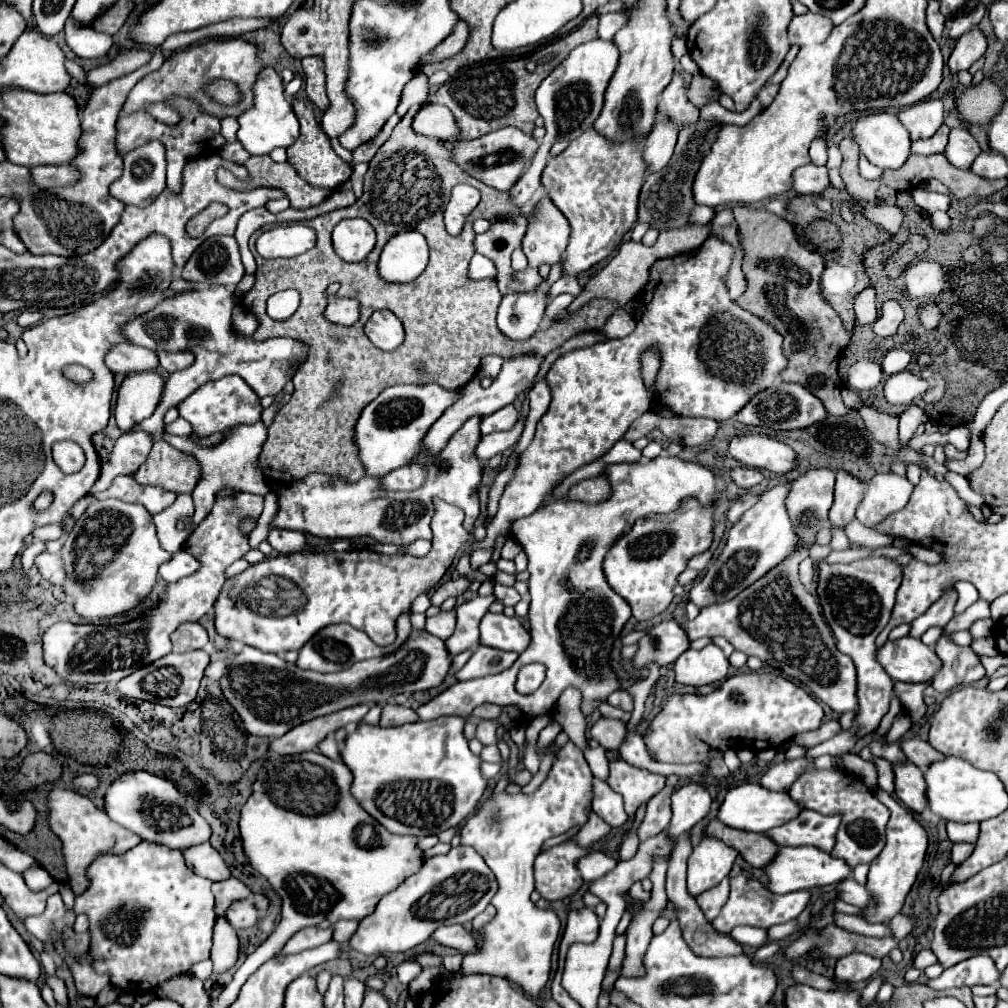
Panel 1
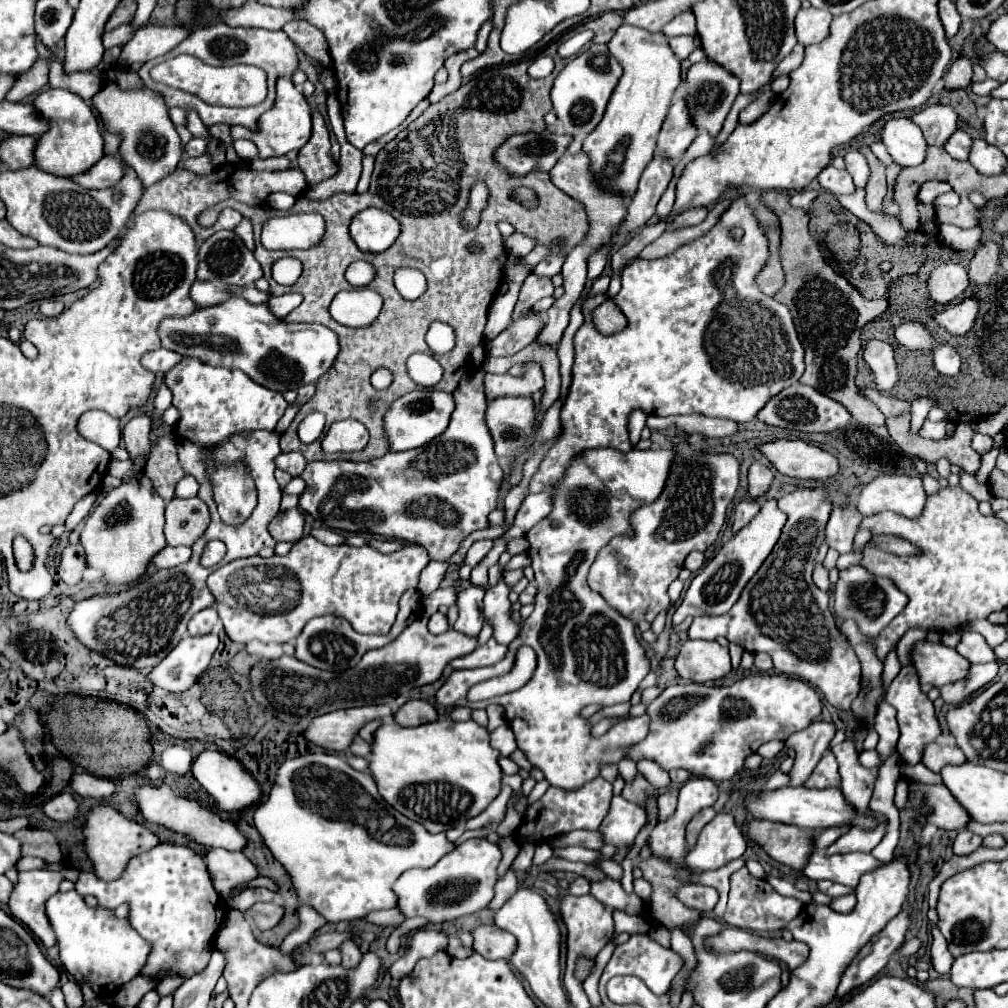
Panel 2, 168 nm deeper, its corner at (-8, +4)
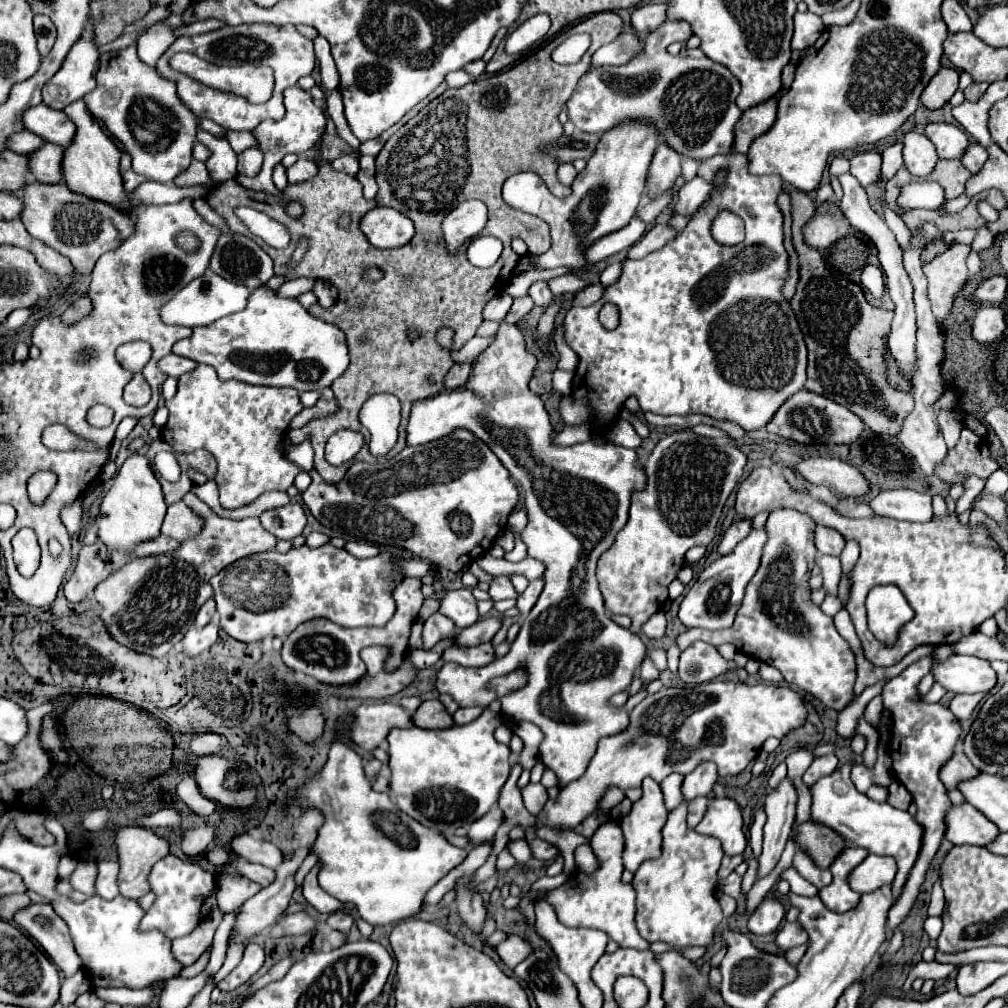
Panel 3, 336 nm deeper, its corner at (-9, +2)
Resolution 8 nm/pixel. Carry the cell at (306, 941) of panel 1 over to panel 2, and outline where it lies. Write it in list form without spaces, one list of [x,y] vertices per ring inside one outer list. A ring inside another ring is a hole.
[[[392,908],[392,910],[380,910],[380,912],[372,912],[370,916],[366,916],[364,920],[372,922],[372,924],[384,924],[384,926],[398,926],[406,920],[406,916],[400,912],[400,908]]]

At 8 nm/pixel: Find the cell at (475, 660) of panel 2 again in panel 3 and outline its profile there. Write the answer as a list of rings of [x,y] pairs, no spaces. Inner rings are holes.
[[[491,642],[471,646],[471,648],[459,648],[453,644],[443,652],[443,660],[455,662],[455,664],[461,664],[467,668],[481,668],[481,666],[487,666],[495,660],[495,648]]]

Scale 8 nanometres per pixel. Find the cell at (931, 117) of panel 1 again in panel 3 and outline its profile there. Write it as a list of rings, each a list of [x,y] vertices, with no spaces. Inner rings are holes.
[[[929,122],[925,126],[925,136],[935,144],[939,158],[961,158],[963,150],[969,144],[965,132],[953,124],[943,122]]]

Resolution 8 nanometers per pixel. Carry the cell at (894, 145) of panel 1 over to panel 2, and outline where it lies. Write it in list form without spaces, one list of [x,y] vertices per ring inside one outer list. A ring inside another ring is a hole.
[[[890,118],[882,130],[882,142],[898,166],[918,166],[926,158],[926,140],[910,118]]]

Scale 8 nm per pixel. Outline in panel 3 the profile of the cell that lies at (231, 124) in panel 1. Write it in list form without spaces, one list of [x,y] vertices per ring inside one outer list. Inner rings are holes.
[[[247,148],[239,154],[239,166],[237,172],[239,174],[247,174],[247,176],[255,176],[259,172],[259,166],[263,164],[263,154],[259,148]]]

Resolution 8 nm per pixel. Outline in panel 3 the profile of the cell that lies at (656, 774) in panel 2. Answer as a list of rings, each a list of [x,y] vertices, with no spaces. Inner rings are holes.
[[[653,778],[643,780],[643,796],[631,808],[631,812],[621,820],[621,828],[625,834],[625,848],[623,851],[623,864],[629,872],[637,872],[643,860],[659,856],[661,850],[661,828],[667,820],[667,810],[663,806],[663,792],[661,786]]]

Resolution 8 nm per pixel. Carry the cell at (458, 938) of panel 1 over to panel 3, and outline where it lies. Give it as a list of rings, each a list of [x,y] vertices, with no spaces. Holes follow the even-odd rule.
[[[507,934],[507,938],[495,946],[495,952],[499,954],[499,958],[511,968],[515,968],[519,962],[523,962],[523,958],[527,958],[527,954],[531,954],[531,950],[533,950],[531,944],[525,942],[517,934]]]

